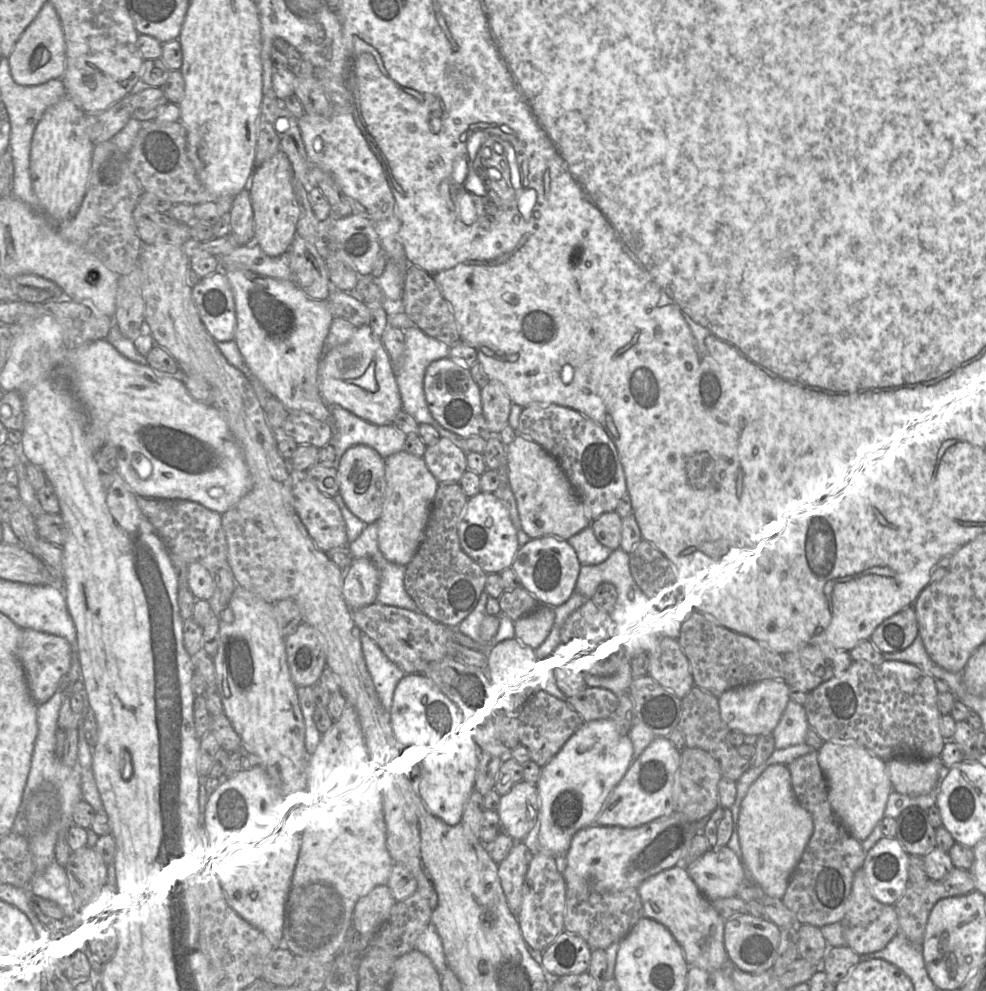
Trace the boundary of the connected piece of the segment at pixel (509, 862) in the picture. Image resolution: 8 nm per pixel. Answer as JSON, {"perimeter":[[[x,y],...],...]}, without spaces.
{"perimeter":[[[515,841],[507,856],[498,863],[501,887],[513,913],[517,913],[521,905],[523,883],[532,855],[524,841]]]}

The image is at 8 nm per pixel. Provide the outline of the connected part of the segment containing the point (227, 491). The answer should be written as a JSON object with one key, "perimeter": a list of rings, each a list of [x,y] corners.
{"perimeter":[[[106,339],[93,341],[74,350],[64,348],[64,366],[68,370],[67,373],[73,383],[78,400],[88,410],[96,424],[98,438],[105,443],[111,443],[116,448],[116,456],[118,456],[116,471],[135,495],[146,498],[192,501],[221,515],[239,502],[250,490],[252,482],[243,452],[230,431],[226,418],[214,405],[195,401],[188,393],[181,374],[161,375],[149,365],[133,362],[120,354]]]}

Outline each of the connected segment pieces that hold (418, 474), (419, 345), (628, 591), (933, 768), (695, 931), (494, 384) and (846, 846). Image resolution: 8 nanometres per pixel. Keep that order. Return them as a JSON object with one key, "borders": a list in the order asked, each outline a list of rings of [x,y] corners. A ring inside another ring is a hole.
{"borders":[[[[402,450],[384,460],[387,490],[382,513],[377,521],[378,545],[386,560],[406,567],[424,538],[432,503],[440,484],[427,468],[423,457]]],[[[414,326],[404,330],[405,350],[400,361],[400,367],[395,368],[396,382],[399,388],[402,409],[410,414],[419,424],[433,426],[441,437],[448,438],[462,450],[465,449],[463,437],[445,429],[431,415],[424,394],[424,377],[429,365],[442,358],[448,357],[450,347],[445,343],[425,334]]],[[[622,549],[612,551],[608,559],[598,565],[582,566],[576,583],[576,591],[591,599],[598,586],[602,583],[614,585],[618,593],[618,601],[611,613],[624,644],[624,659],[629,662],[630,648],[635,643],[652,643],[662,632],[674,632],[675,625],[681,612],[692,603],[686,593],[681,593],[669,607],[660,608],[653,604],[639,589],[630,571],[630,554]]],[[[940,756],[931,759],[894,757],[885,761],[892,790],[911,796],[925,795],[936,789],[949,769]]],[[[676,865],[645,879],[637,887],[644,917],[663,924],[681,946],[689,966],[707,971],[722,969],[728,963],[724,947],[725,921],[689,876],[686,867]]],[[[490,381],[481,388],[481,403],[488,430],[500,433],[508,425],[513,405],[504,386],[497,381]]],[[[818,751],[800,756],[787,765],[796,799],[812,816],[813,833],[788,883],[782,902],[794,914],[798,924],[818,928],[841,922],[847,912],[854,874],[866,857],[861,842],[852,837],[836,818],[828,799],[828,784],[818,763]]]]}

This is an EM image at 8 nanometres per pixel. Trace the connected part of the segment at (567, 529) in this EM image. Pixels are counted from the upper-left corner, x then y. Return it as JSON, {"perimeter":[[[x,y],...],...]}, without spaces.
{"perimeter":[[[517,435],[507,445],[506,454],[508,483],[515,496],[522,530],[525,534],[531,539],[553,537],[568,540],[585,528],[590,527],[591,521],[586,516],[581,500],[554,456],[531,439],[520,435]]]}

